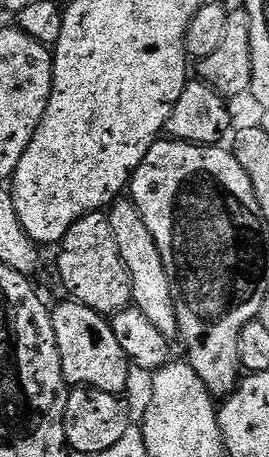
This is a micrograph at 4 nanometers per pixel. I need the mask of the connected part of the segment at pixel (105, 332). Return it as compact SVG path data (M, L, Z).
M71 298L65 301L65 304L51 309L54 338L64 379L72 386L123 393L123 388L128 384L130 361L126 354L122 354L122 346L118 338L114 338L111 323L101 313L90 310L90 306L82 306Z

